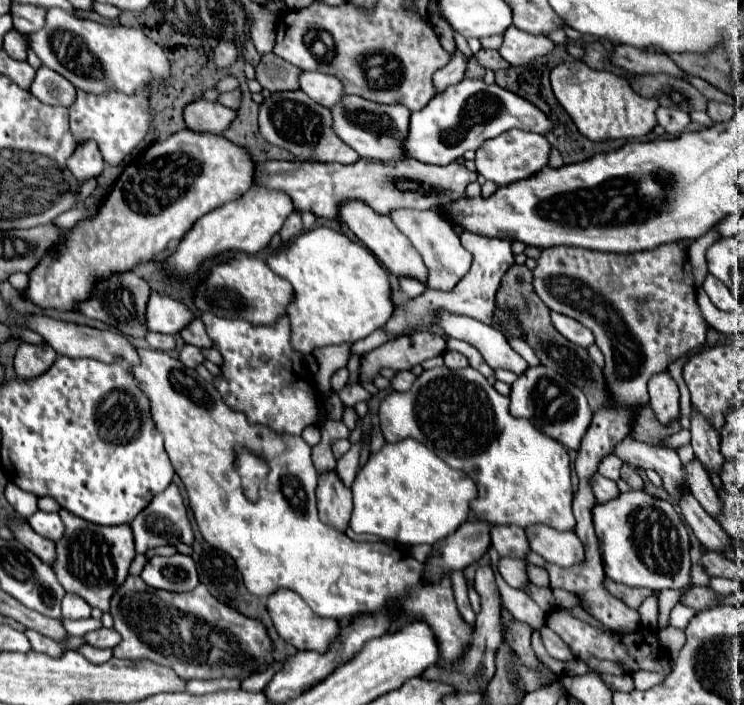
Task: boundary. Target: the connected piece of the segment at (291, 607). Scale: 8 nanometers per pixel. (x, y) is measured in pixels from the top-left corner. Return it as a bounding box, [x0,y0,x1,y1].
[267,589,337,653]

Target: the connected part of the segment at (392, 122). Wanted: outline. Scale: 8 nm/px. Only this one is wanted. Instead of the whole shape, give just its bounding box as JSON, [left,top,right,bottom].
[331,95,411,161]

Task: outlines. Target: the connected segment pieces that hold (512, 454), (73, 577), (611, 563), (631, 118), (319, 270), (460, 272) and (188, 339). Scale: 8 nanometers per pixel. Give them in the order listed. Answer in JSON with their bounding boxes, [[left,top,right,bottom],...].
[[379,367,575,531],[51,509,135,613],[589,473,691,589],[551,61,657,141],[267,227,391,353],[389,209,471,291],[181,317,213,347]]

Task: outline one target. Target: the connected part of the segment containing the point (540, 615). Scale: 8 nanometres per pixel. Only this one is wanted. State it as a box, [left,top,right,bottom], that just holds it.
[490,562,545,630]

